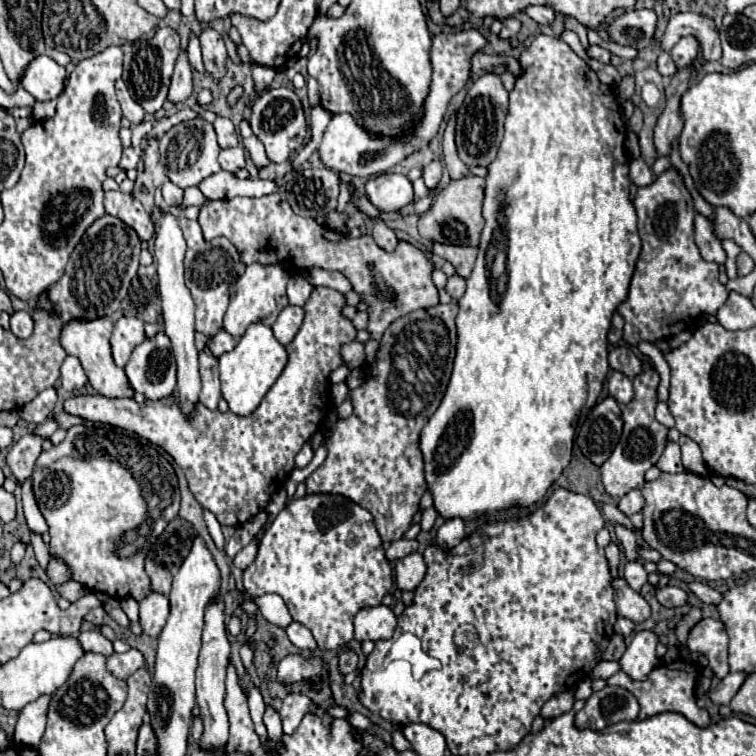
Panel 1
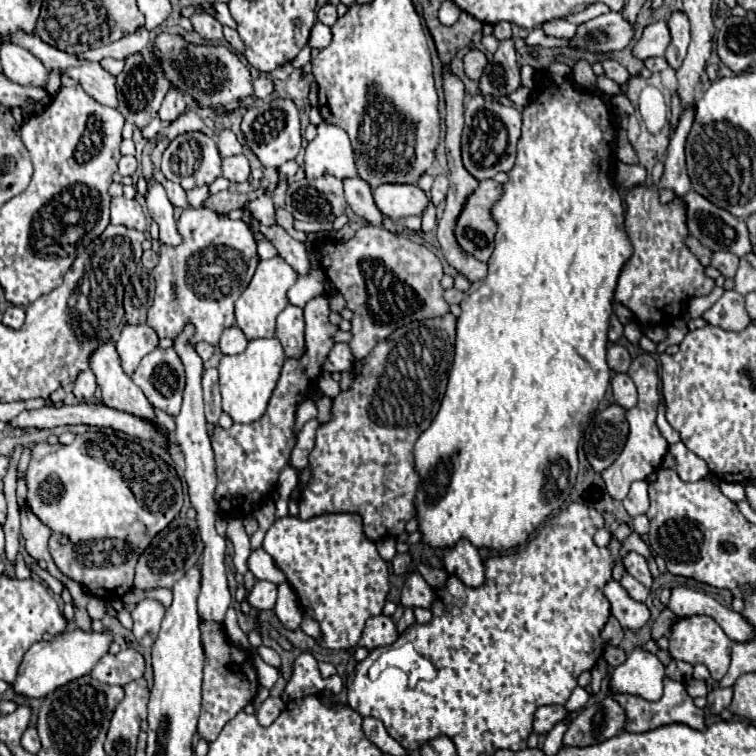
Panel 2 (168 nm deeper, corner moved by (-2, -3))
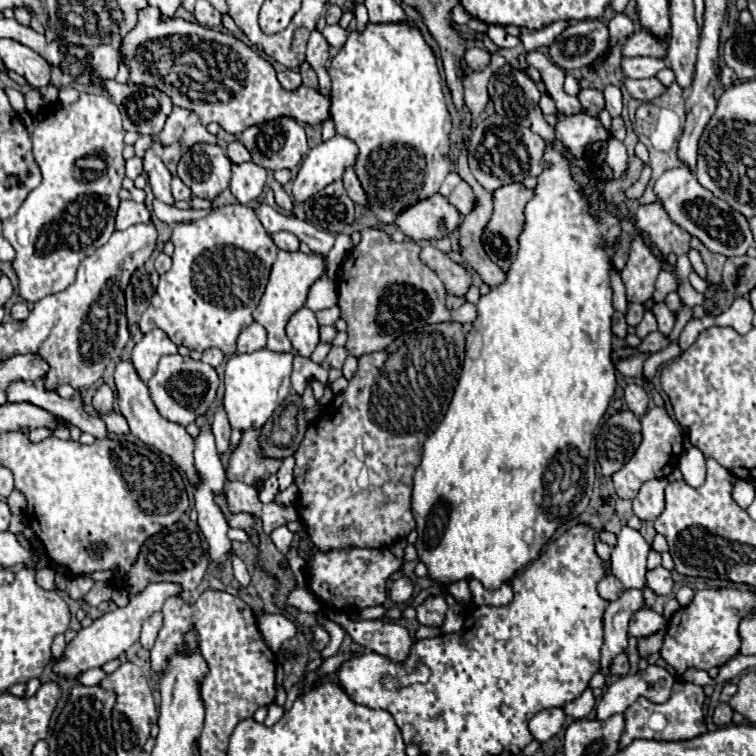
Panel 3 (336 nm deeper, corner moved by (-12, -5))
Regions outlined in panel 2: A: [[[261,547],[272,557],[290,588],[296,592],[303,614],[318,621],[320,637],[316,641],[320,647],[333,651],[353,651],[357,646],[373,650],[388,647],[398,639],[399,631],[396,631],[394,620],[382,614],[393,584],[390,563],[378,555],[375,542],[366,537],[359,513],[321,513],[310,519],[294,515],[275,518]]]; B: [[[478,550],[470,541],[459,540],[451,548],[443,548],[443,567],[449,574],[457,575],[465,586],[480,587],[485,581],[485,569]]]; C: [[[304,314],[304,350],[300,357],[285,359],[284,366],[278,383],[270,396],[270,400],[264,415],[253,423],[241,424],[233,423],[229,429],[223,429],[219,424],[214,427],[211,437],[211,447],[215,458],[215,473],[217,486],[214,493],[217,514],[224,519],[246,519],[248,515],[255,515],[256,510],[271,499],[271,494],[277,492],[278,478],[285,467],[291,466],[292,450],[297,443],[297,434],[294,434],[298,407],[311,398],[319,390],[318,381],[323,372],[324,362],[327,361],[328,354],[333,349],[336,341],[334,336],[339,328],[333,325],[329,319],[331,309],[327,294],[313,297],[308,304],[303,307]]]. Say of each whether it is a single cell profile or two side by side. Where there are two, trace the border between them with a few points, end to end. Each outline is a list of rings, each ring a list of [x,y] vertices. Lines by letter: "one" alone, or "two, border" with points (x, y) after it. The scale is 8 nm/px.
A: two, border (381, 614), (372, 616), (364, 624), (359, 637), (359, 645)
B: one
C: one

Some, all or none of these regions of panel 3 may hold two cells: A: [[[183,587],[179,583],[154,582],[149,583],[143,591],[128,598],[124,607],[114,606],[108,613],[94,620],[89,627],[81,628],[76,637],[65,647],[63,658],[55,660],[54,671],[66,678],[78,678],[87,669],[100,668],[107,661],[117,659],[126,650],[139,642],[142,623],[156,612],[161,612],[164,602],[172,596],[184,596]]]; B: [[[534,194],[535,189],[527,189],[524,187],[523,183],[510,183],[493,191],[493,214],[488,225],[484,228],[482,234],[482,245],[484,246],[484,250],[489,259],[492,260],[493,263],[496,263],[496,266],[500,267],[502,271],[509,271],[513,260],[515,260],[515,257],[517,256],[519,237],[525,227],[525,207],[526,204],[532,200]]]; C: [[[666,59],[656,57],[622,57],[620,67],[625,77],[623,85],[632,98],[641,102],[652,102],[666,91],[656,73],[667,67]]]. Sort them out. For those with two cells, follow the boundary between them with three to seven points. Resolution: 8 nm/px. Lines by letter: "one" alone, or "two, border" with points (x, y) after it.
A: one
B: one
C: two, border (655, 76), (640, 78), (625, 78)

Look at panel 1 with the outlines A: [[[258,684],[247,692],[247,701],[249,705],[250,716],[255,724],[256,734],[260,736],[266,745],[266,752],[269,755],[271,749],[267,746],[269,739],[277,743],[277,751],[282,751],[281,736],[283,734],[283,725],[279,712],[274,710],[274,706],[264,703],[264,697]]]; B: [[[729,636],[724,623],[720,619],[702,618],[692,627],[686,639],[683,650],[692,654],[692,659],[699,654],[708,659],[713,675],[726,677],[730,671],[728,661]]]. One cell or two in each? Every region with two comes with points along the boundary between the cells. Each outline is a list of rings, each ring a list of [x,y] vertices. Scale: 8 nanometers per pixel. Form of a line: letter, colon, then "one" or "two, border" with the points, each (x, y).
A: two, border (266, 706), (263, 711), (262, 722), (269, 738)
B: one

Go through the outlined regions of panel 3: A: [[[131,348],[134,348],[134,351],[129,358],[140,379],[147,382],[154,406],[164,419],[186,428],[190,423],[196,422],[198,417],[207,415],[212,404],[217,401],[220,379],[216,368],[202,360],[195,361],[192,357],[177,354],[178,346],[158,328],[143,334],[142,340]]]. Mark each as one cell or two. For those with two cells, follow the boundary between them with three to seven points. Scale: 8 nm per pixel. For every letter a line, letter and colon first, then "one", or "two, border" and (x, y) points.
A: two, border (176, 354), (165, 354), (158, 361), (155, 373), (147, 382)

